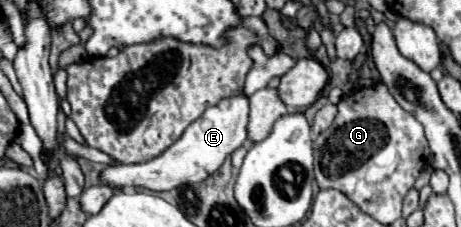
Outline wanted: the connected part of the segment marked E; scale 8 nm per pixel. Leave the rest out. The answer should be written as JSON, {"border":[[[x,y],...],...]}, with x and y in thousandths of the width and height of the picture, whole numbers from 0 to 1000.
{"border":[[[527,414],[514,432],[479,441],[471,467],[458,467],[445,485],[445,502],[419,537],[397,599],[367,643],[349,687],[306,714],[306,722],[241,722],[228,731],[215,758],[215,811],[236,828],[319,828],[332,846],[375,837],[388,819],[440,802],[453,767],[475,749],[475,731],[488,714],[492,687],[505,678],[505,661],[536,634],[536,502],[540,502],[540,449]]]}

